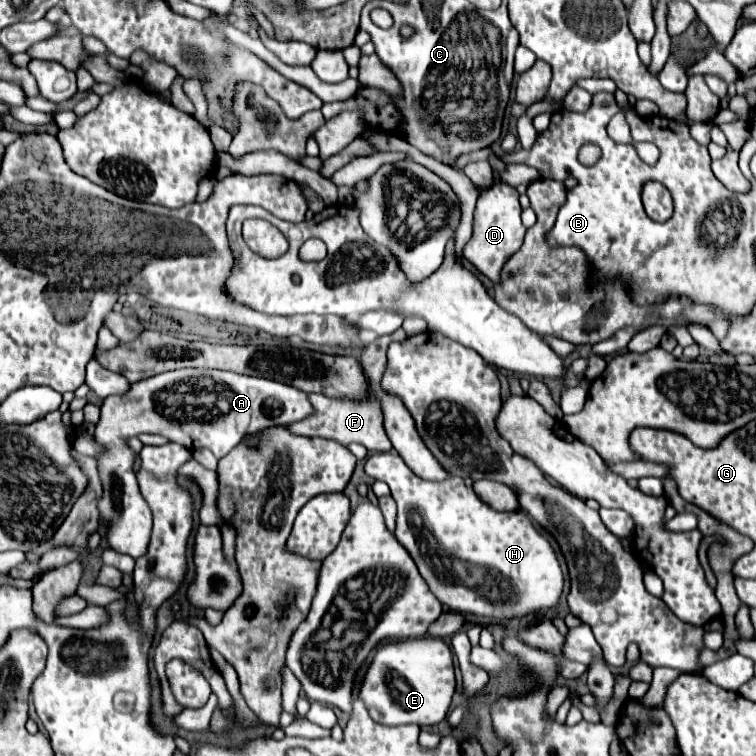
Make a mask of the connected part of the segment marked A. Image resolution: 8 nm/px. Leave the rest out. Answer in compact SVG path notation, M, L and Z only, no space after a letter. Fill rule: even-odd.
M196 367L160 373L140 383L132 383L130 391L124 395L106 397L100 405L100 421L96 423L94 433L104 451L94 459L102 481L98 511L106 525L110 549L140 557L148 547L152 529L150 509L140 497L134 477L134 461L138 459L138 453L128 445L128 439L138 437L140 433L150 433L178 441L190 449L224 447L226 455L240 443L244 435L266 427L292 423L310 413L312 407L308 403L308 395L296 387L232 371Z

